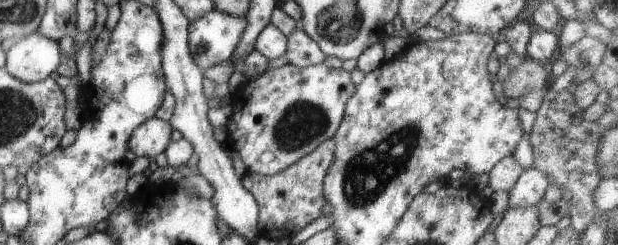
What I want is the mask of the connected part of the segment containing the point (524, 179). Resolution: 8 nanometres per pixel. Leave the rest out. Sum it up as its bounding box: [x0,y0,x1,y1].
[508,167,549,209]

